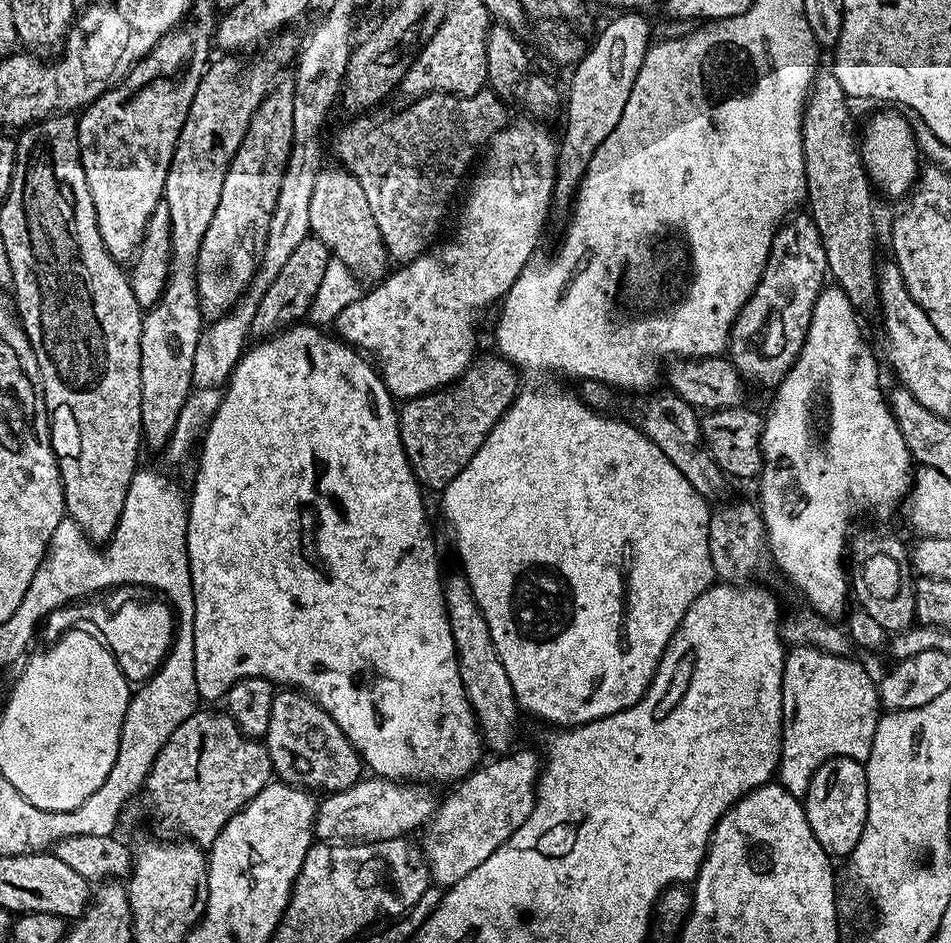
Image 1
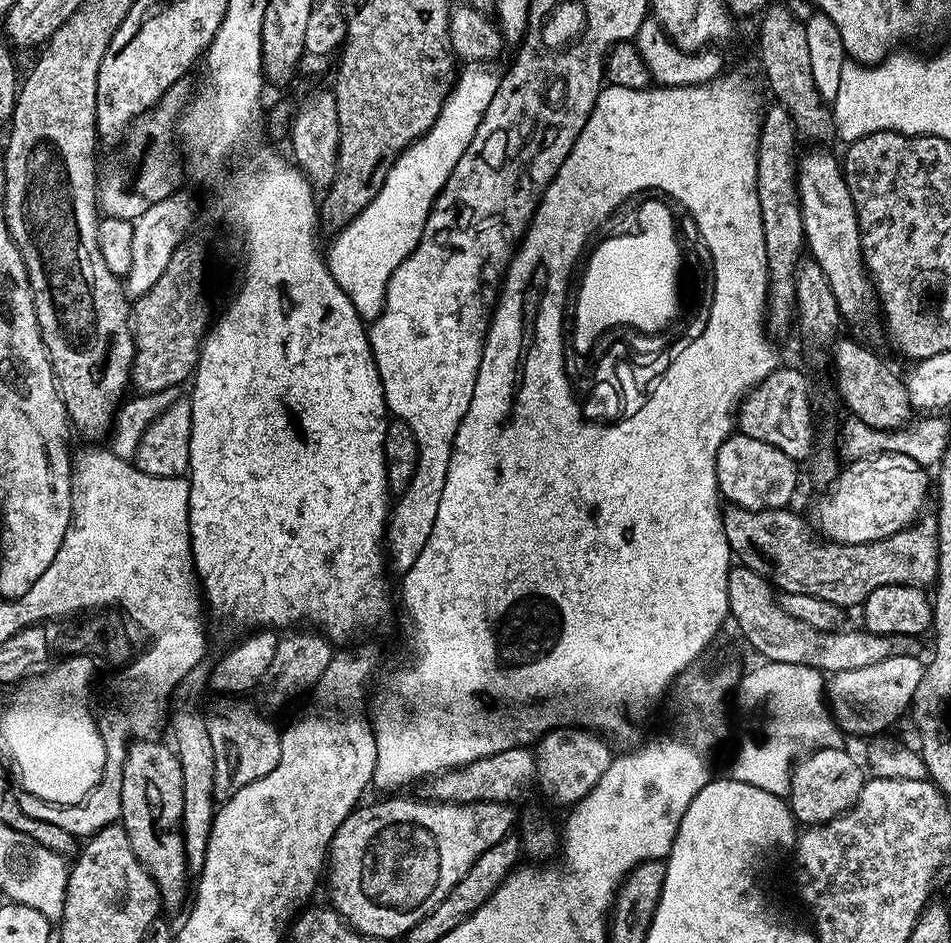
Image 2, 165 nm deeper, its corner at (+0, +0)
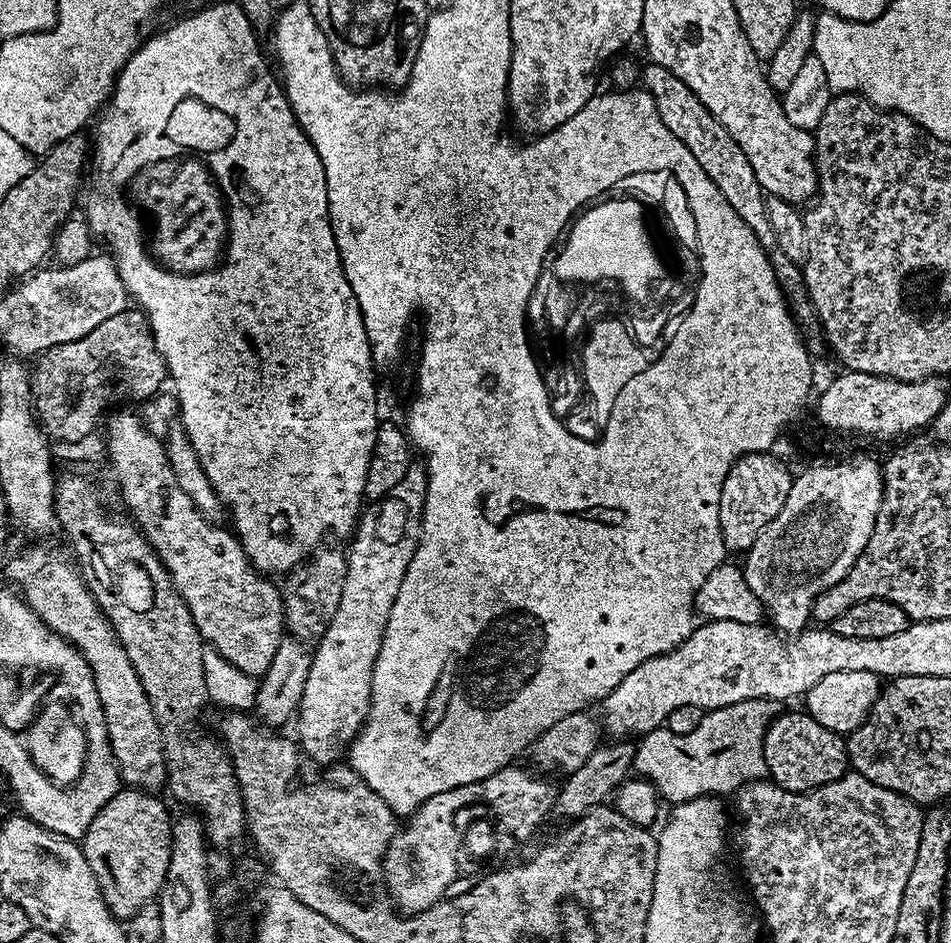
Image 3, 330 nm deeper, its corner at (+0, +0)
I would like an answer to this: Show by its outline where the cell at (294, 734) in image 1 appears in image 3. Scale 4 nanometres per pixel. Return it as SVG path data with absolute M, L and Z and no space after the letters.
M321 546L308 559L296 565L283 577L282 595L284 597L284 626L287 635L305 642L316 642L326 634L334 610L342 598L342 582L346 582L348 558L343 551Z

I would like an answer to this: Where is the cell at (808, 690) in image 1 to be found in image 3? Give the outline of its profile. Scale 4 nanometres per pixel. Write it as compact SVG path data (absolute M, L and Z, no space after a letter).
M744 699L742 702L731 703L730 706L709 709L694 731L678 735L667 726L655 728L639 737L635 756L632 759L637 777L647 778L656 787L659 799L675 806L688 800L697 800L700 796L729 792L735 794L744 787L746 782L760 782L768 776L765 760L765 732L778 714L775 701L762 699Z

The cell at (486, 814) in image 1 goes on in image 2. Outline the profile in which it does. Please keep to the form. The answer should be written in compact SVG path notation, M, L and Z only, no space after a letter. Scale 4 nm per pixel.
M557 726L543 733L539 744L535 783L538 788L540 784L541 794L552 804L571 806L578 803L583 796L590 794L590 790L594 790L598 778L606 774L614 759L612 744L599 731L590 728Z

